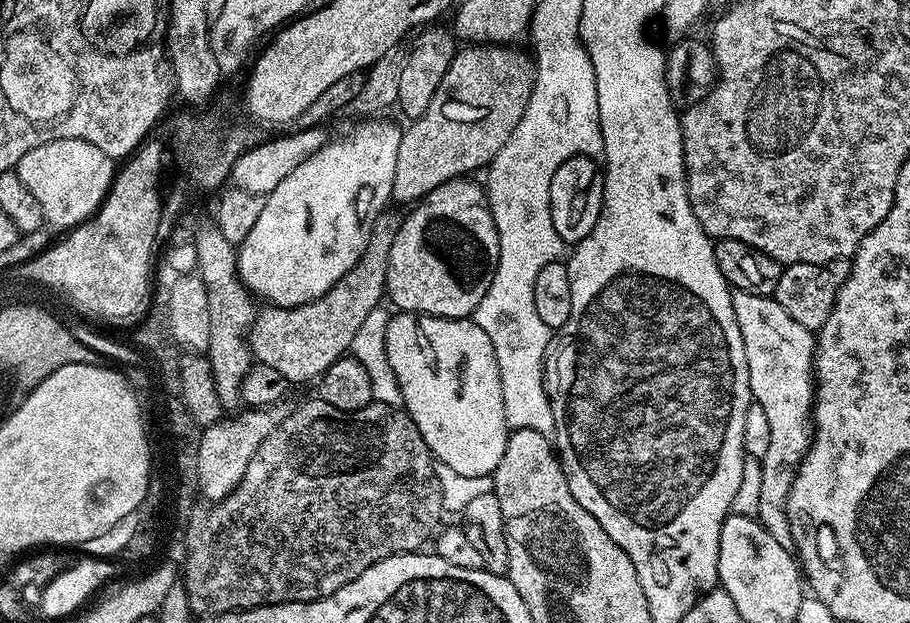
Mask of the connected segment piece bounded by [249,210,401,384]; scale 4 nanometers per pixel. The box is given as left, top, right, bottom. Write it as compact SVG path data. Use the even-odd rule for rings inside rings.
M391 210L381 212L375 219L374 226L371 227L366 250L358 262L322 298L314 299L308 304L291 306L270 304L263 311L261 309L255 325L249 331L249 348L252 351L253 359L259 364L273 367L290 384L296 384L296 382L319 379L334 361L345 355L351 349L354 336L362 326L362 322L366 320L366 316L370 314L370 310L379 307L383 301L387 289L390 250L393 249L400 221L399 214L397 215Z

